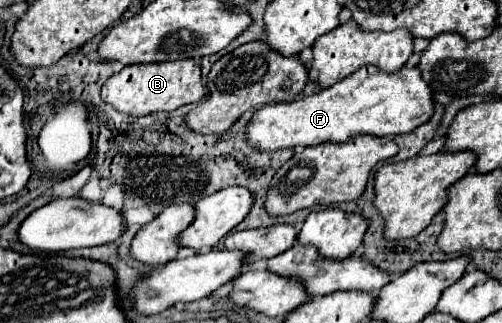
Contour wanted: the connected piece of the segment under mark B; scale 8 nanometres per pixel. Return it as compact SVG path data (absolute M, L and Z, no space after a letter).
M176 60L160 64L132 64L112 74L102 86L102 100L122 114L146 116L152 112L172 112L184 104L200 102L204 98L200 64L196 60Z

